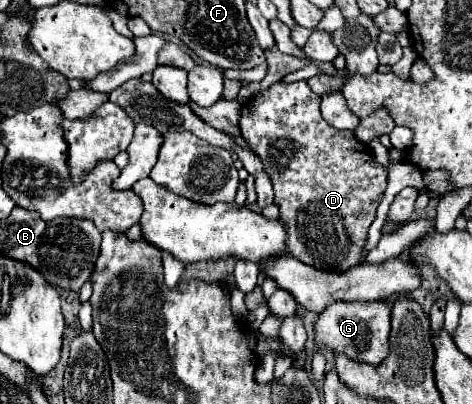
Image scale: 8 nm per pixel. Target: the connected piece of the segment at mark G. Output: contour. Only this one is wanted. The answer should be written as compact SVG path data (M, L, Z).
M338 301L328 305L316 315L314 323L318 349L342 353L358 363L378 365L388 355L388 333L390 333L390 305L386 301L376 303L350 303Z

